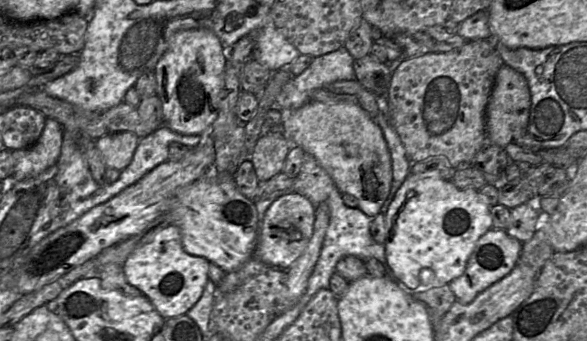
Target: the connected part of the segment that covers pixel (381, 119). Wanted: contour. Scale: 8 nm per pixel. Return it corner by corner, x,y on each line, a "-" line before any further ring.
379,111
378,115
373,120
379,126
383,134
391,157
392,183
389,195
384,201
380,210
380,212
385,215
397,190
406,177
410,174
409,168
412,163
407,159
400,138
394,128
391,126
387,116

